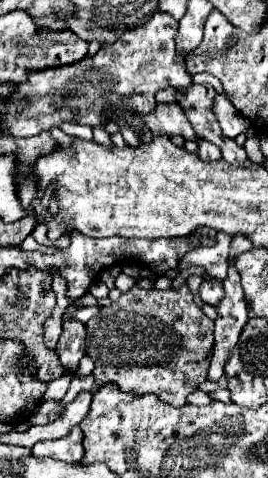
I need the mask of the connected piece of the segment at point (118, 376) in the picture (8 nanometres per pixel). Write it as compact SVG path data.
M186 285L178 291L132 287L86 323L86 355L96 363L96 387L116 383L128 393L154 393L174 407L186 405L186 397L208 379L212 347L214 321L194 303Z

